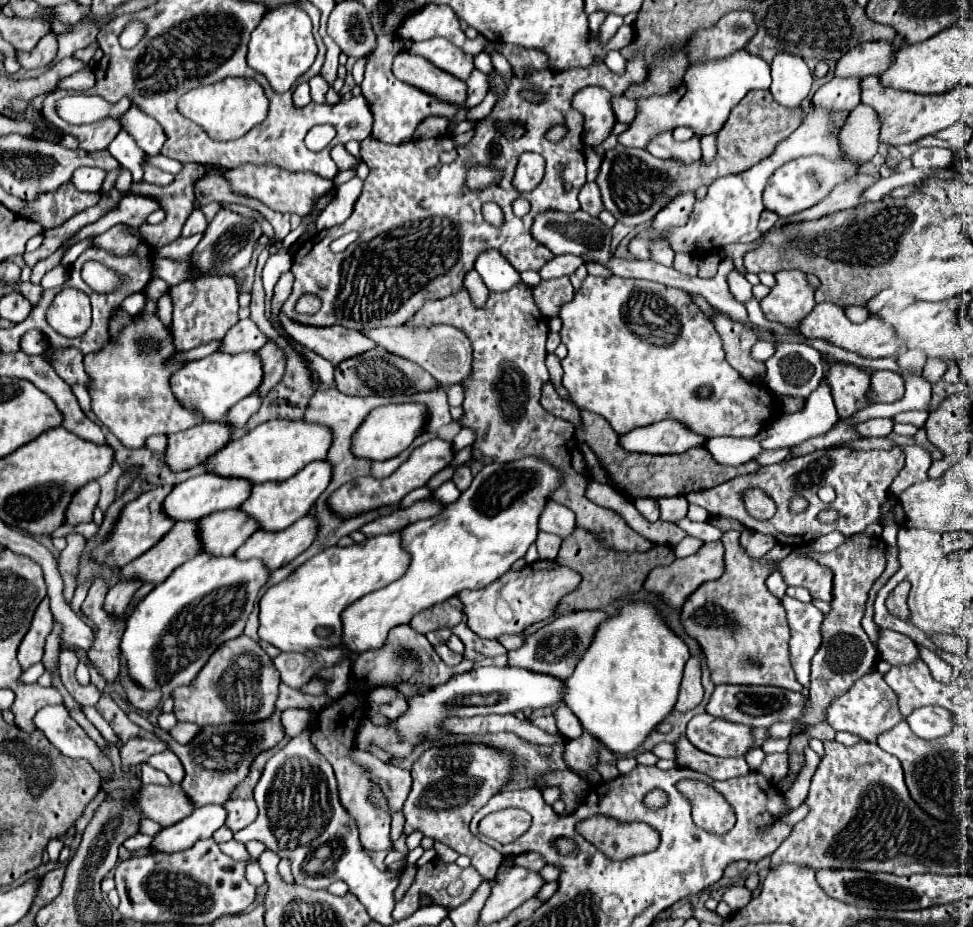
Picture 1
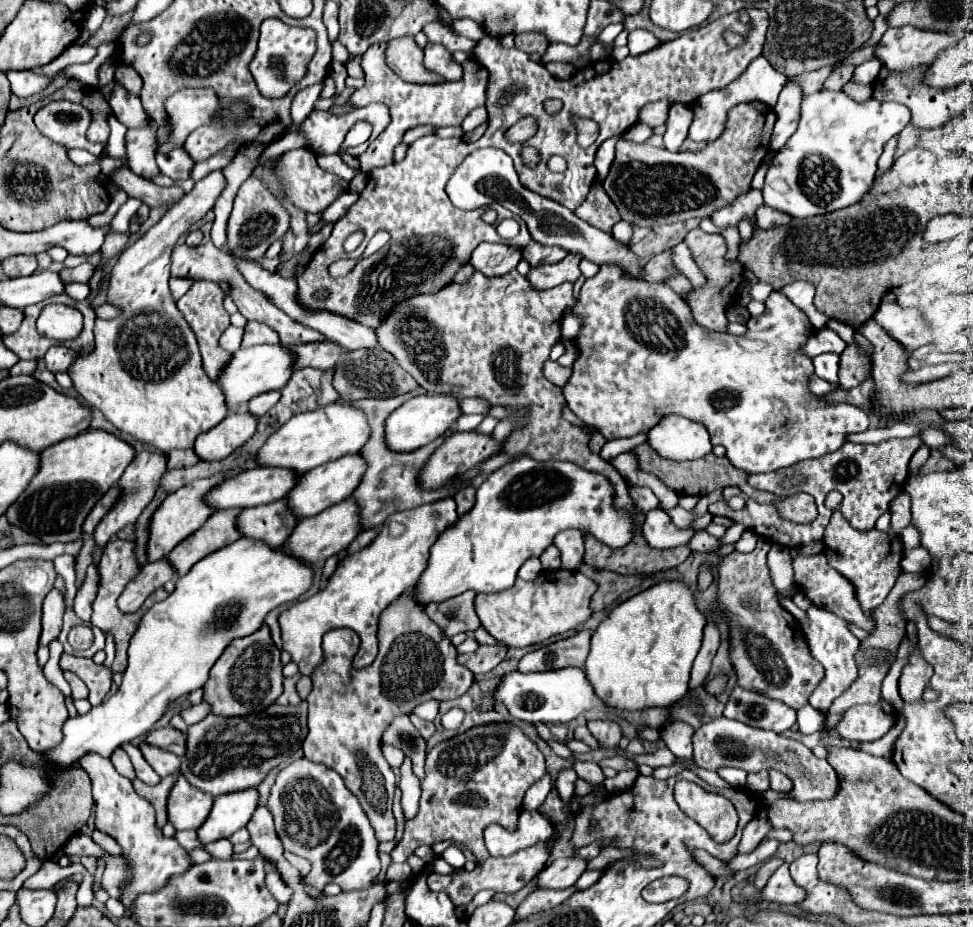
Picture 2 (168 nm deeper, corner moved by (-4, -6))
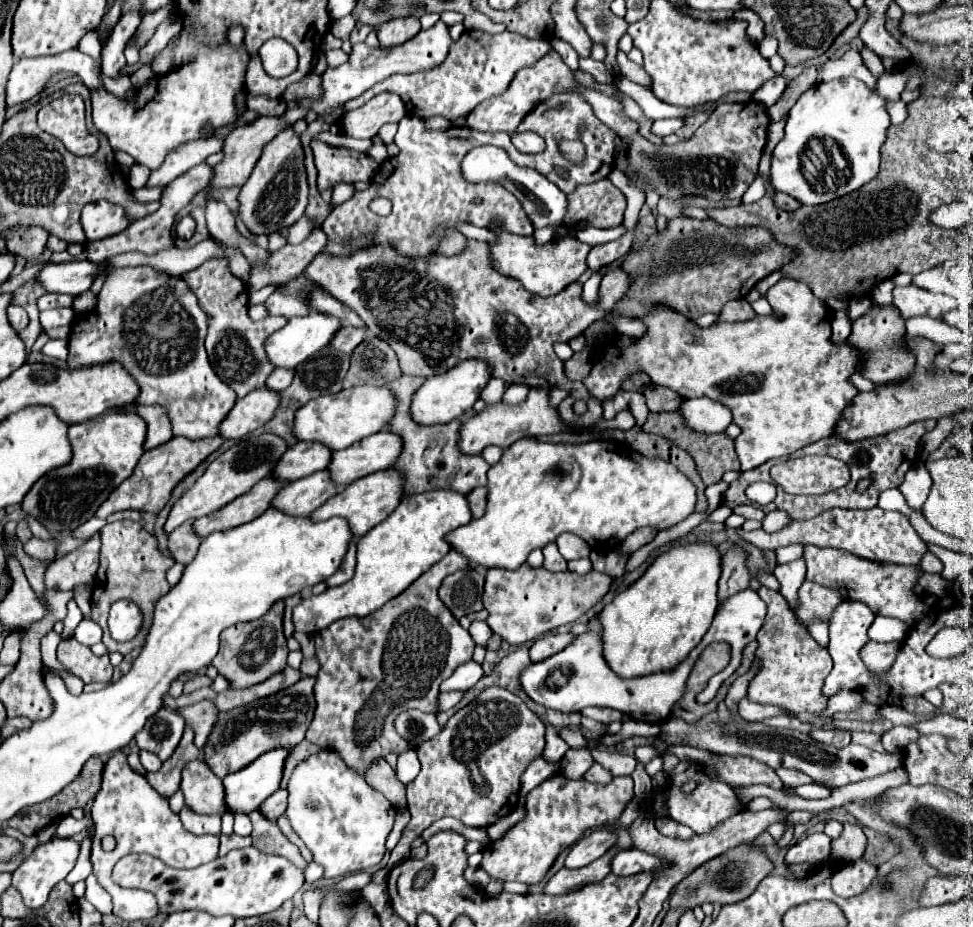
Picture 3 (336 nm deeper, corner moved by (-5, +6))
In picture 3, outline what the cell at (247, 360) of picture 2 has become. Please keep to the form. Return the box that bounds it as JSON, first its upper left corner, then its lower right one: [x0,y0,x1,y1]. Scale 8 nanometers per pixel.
[267,312,343,368]

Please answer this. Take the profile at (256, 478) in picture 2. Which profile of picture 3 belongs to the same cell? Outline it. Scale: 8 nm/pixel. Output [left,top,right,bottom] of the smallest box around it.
[273,442,333,482]

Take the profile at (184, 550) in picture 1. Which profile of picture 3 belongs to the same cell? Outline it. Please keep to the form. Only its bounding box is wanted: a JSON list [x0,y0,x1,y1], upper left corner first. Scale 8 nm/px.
[195,478,287,536]

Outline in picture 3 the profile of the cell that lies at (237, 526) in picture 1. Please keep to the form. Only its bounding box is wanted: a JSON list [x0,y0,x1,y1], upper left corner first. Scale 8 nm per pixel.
[271,472,339,516]

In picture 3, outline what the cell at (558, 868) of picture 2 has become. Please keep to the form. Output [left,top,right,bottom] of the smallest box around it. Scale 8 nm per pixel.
[565,828,617,868]

